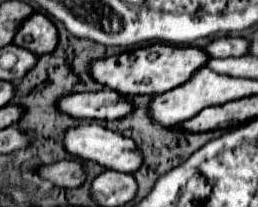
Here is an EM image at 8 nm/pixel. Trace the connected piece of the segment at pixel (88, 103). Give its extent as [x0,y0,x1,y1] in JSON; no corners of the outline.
[57,88,135,120]

